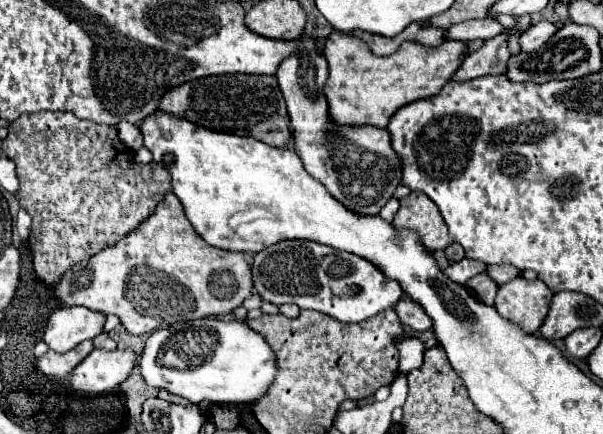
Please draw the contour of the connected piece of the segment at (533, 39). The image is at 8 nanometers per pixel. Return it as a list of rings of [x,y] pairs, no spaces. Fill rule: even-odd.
[[[540,21],[536,25],[530,25],[530,29],[526,29],[520,37],[522,51],[530,53],[530,51],[540,49],[554,33],[556,33],[556,27],[550,21]]]

